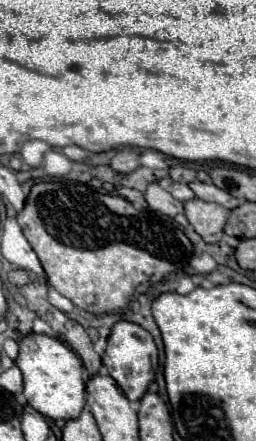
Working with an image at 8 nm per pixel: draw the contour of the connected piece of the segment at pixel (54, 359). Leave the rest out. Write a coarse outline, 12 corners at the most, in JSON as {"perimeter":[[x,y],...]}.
{"perimeter":[[38,333],[18,345],[24,397],[54,421],[78,419],[80,357]]}

